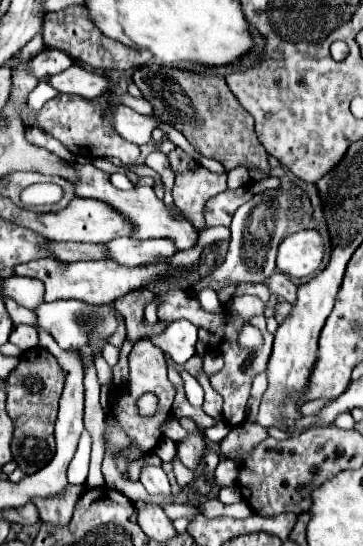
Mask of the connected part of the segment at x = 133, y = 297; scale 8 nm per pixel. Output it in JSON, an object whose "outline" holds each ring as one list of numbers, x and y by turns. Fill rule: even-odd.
{"outline":[[135,289,135,291,129,291,125,293,123,297,119,297,117,301,113,301,115,309,121,311,121,315,125,317,125,325,127,325,127,337,135,343,143,337,151,337,151,335,157,335,165,329,165,323,159,321,159,325,153,325,153,327,145,327,143,325,143,311,145,311,145,305,153,299,153,293,151,289]]}

